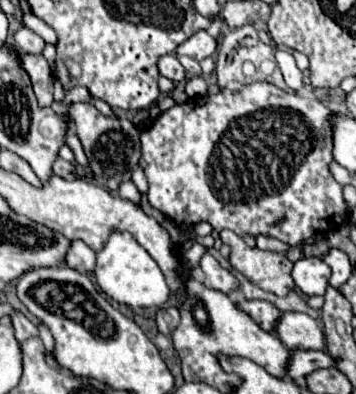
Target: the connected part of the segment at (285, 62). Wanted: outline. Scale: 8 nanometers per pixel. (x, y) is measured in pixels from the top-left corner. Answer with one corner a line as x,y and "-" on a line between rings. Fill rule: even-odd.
275,48
275,58
279,62
279,68
283,72
283,78
285,78
287,86
293,88
293,90
297,90
297,92
303,90
303,72
299,70
293,54
287,52
287,50
277,50

